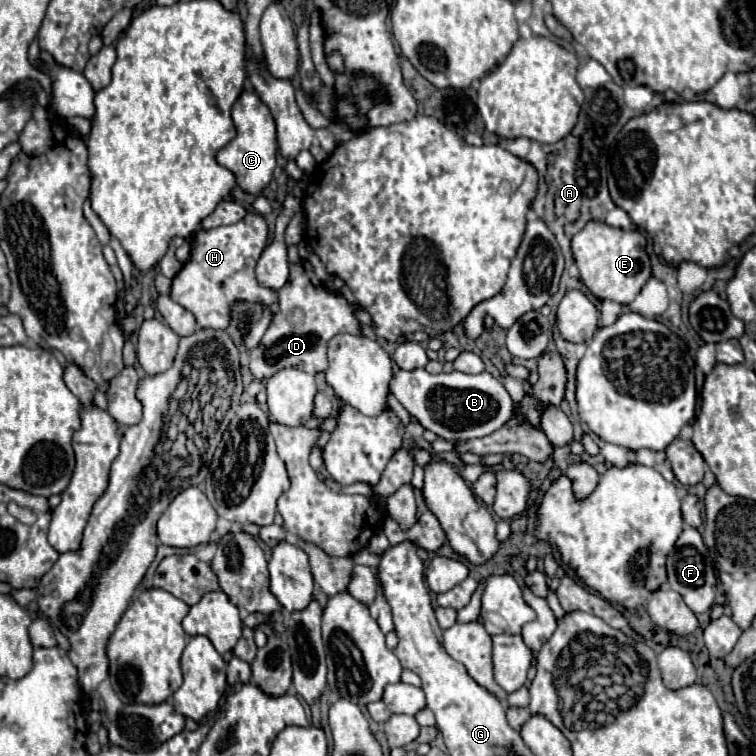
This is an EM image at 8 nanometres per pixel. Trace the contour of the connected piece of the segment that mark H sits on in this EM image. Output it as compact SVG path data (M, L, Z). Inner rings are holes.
M248 213L242 221L234 223L234 225L222 225L216 229L198 229L192 237L192 251L190 251L190 259L182 265L182 269L176 273L174 281L172 281L172 291L170 297L180 303L184 309L188 309L194 317L198 327L204 329L226 329L230 325L230 313L232 307L240 301L246 303L258 303L262 307L268 307L272 315L278 313L278 291L276 289L268 289L262 287L254 275L254 267L256 261L260 259L264 247L268 243L268 225L262 219L262 215L258 213Z

